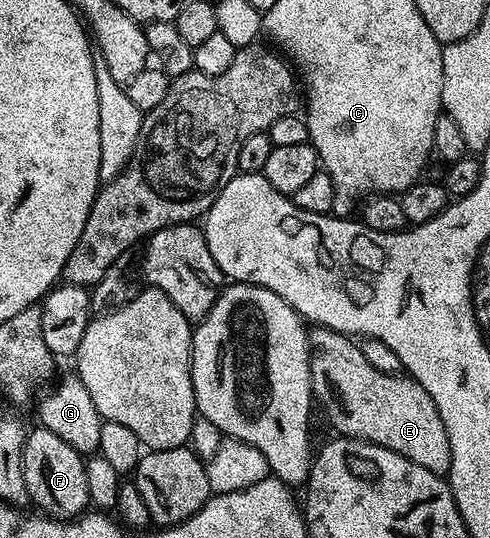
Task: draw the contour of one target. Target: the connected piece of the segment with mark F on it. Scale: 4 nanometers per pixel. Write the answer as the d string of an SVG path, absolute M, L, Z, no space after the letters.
M35 426L28 431L24 444L24 476L28 498L40 513L57 520L74 520L88 511L91 499L85 483L85 460L69 442L57 438L53 430Z

